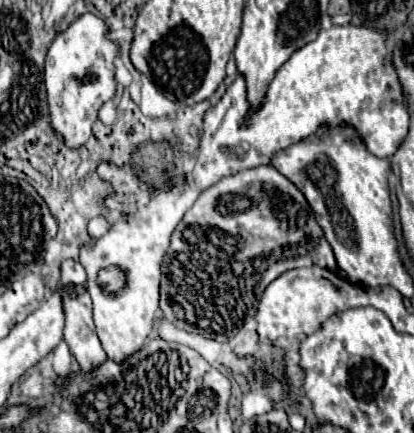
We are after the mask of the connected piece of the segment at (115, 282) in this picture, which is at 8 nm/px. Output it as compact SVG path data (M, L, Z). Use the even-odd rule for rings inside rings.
M108 266L108 268L100 268L98 270L98 284L102 288L102 292L106 294L114 294L118 290L124 288L126 284L126 272L118 266Z

